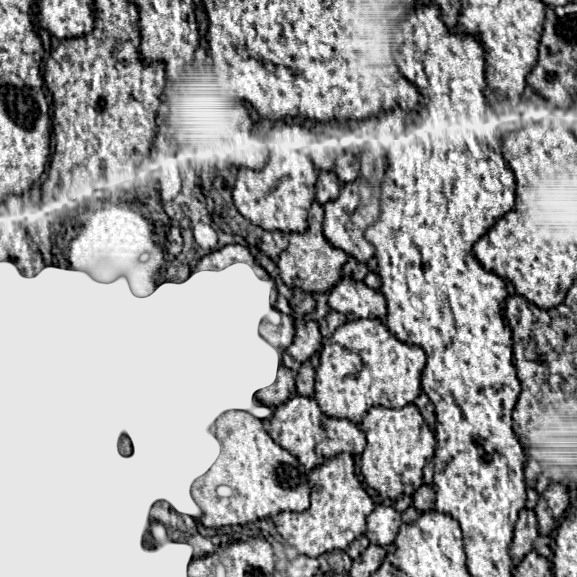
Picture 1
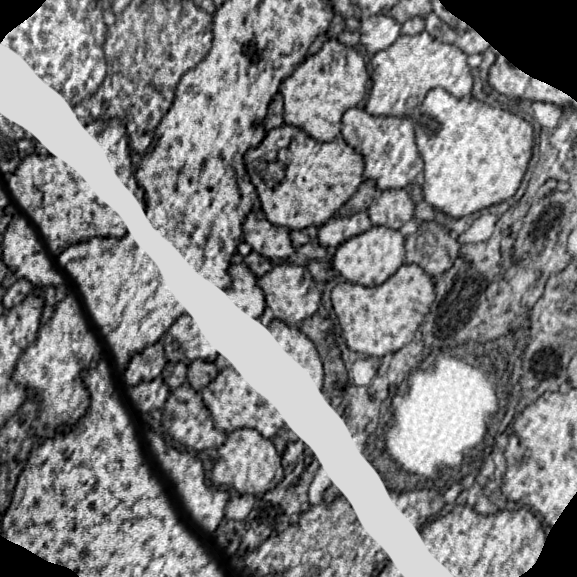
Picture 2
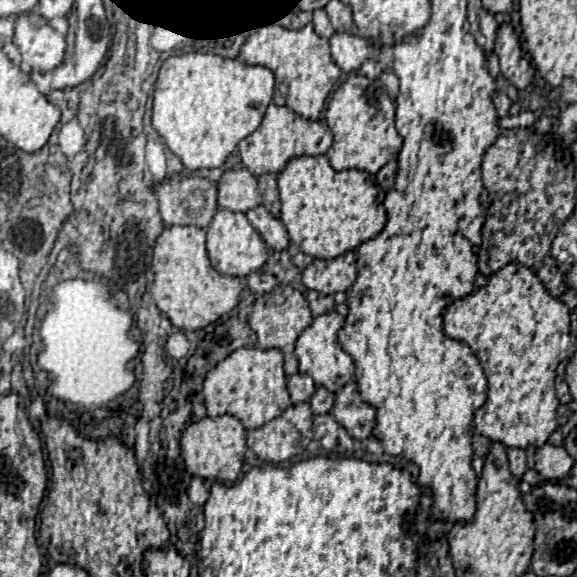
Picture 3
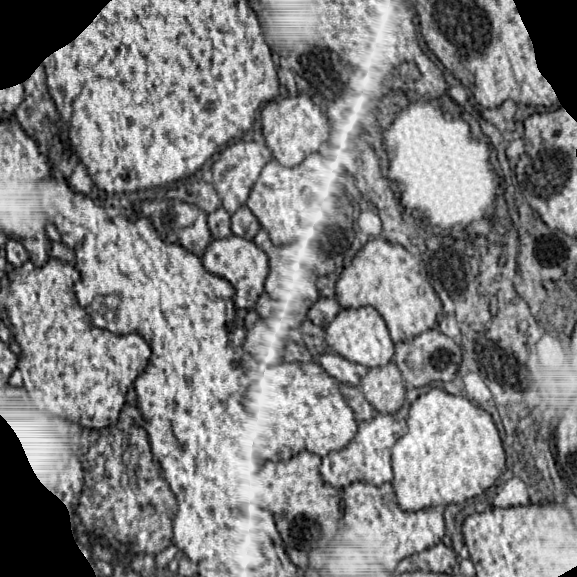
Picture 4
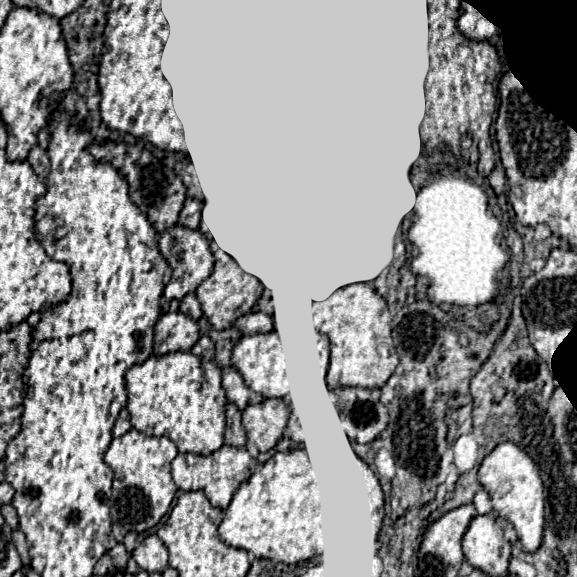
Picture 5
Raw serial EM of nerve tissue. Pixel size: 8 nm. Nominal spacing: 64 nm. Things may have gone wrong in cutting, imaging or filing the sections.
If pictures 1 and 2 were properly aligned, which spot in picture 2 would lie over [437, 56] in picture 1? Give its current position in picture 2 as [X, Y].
[52, 395]

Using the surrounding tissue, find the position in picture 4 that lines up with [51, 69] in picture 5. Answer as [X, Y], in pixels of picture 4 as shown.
[30, 171]

